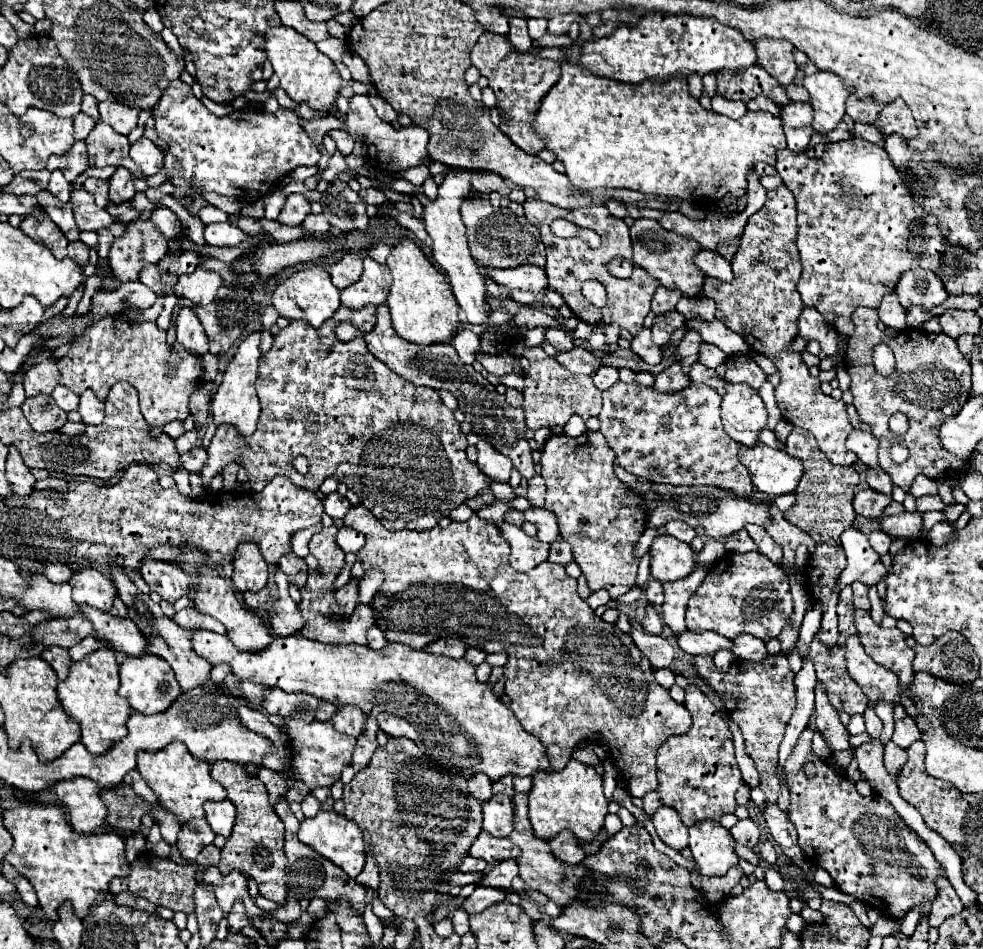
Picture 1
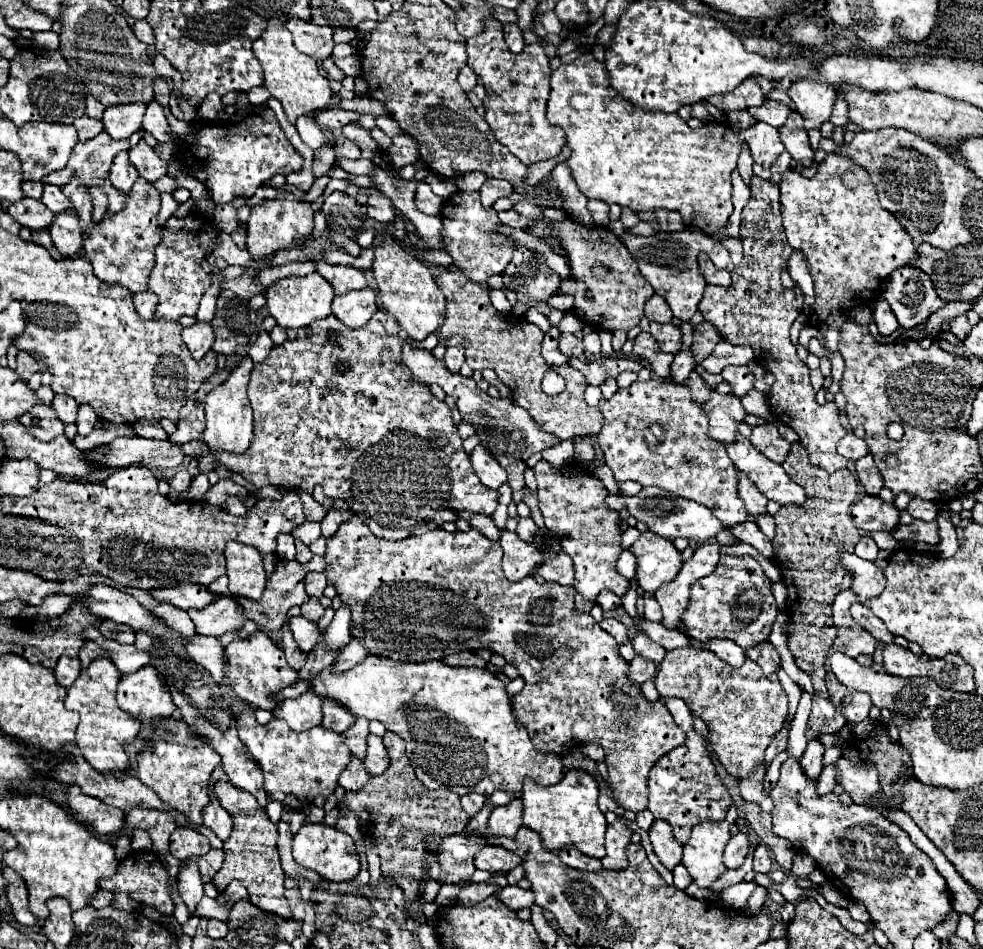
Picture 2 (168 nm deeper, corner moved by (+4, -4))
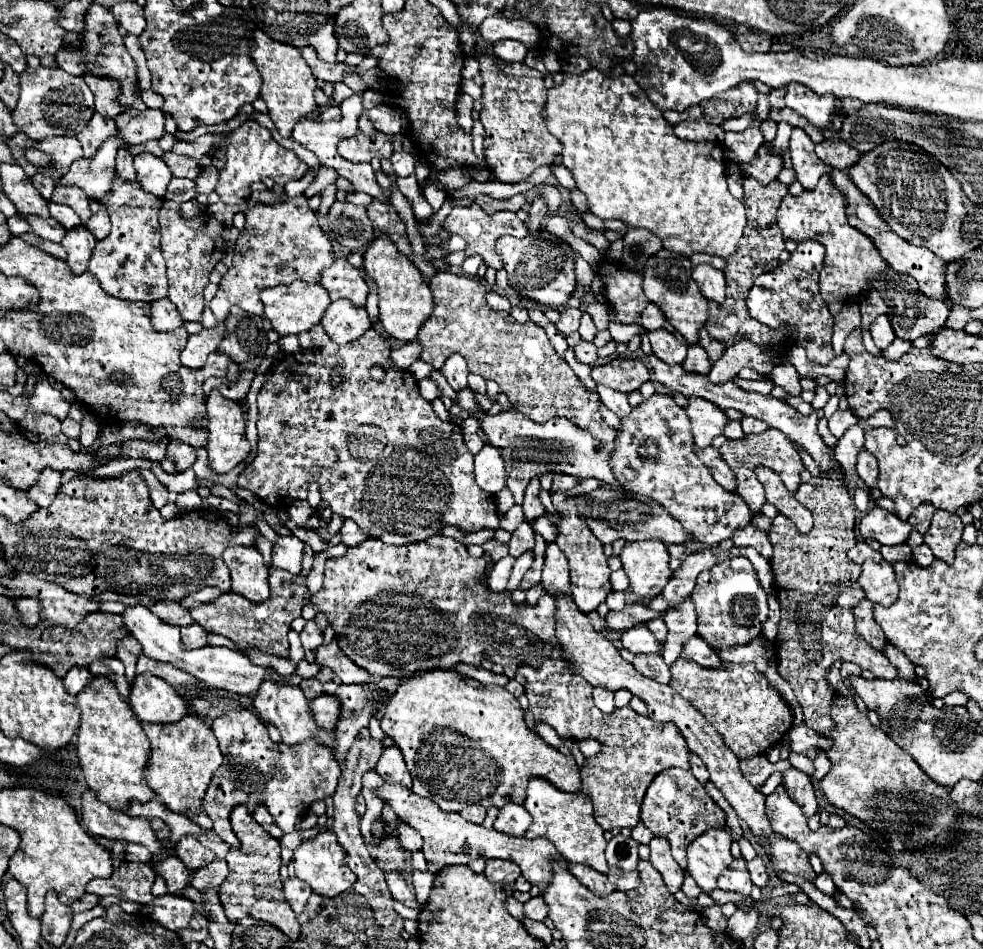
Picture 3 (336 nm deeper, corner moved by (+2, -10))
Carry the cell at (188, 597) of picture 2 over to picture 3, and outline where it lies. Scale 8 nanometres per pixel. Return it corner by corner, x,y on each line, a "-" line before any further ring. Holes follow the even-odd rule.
276,568
269,572
268,581
271,590
270,598
259,604
242,598
242,594
226,592
212,602
204,602
204,604
188,608
188,612
200,626
208,628
214,634
222,634
222,636
230,638
240,648
260,648
262,652
286,656
288,654
286,634
290,630
292,620
302,614
304,594
308,590
306,588
308,578
302,574
290,574
286,570

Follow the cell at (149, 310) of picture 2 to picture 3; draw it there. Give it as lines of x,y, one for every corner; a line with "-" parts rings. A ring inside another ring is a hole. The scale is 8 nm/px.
162,298
158,302
150,302
150,322
156,330
174,330
182,326
182,318
178,310
174,310
174,304
168,298

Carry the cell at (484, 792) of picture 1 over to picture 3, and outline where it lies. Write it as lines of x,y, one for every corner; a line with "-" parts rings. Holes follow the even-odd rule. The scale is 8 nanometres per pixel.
472,804
472,806
466,806
460,814
462,814
462,818
466,818
468,822
482,824
482,822
484,822
484,816
486,816
486,808
484,808
484,806
478,806
478,804

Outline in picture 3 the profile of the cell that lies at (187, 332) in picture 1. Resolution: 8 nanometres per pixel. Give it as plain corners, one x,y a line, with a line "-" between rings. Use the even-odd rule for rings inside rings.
218,324
216,328
202,328
198,334
188,336
188,344
180,354
180,360
188,368
202,368
206,364
208,354
216,352
220,340
224,338
226,328

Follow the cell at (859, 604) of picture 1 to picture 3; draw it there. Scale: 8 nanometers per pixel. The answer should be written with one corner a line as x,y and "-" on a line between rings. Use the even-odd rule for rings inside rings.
888,642
886,648
884,648
884,654
886,654
888,660
898,668
898,672
900,672
902,678
908,678
908,680
914,678
914,664
912,664
898,648
894,648
894,646

